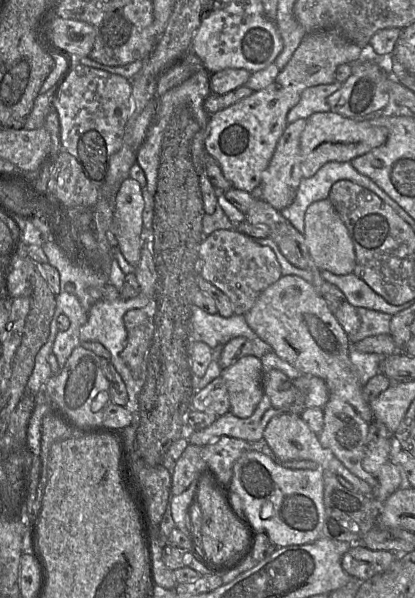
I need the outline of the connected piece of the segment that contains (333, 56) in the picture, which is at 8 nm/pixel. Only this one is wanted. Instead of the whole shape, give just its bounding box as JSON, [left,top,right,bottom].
[205,31,365,193]

